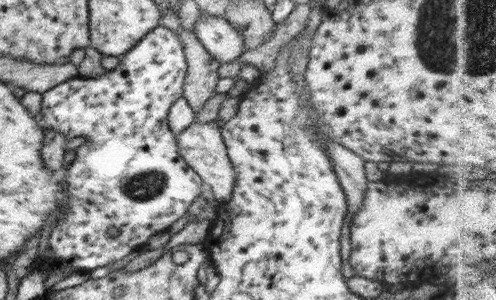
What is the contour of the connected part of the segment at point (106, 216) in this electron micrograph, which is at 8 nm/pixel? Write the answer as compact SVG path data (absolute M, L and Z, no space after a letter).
M160 28L159 30L151 30L140 39L135 47L132 47L125 55L123 55L121 61L113 70L107 70L105 74L100 75L96 79L87 79L84 77L75 77L65 83L61 83L49 89L49 91L42 93L42 104L39 116L44 119L46 127L49 130L55 130L57 133L63 133L67 139L73 139L74 137L85 137L85 143L80 145L76 150L75 159L71 165L65 169L65 183L67 183L67 189L65 189L65 199L63 199L63 211L59 217L59 221L55 221L57 225L52 227L51 234L49 235L49 252L46 258L39 259L39 266L33 265L33 271L39 269L44 273L45 277L53 277L53 275L63 275L66 277L68 273L87 271L90 272L97 267L103 267L123 259L125 255L129 255L132 251L148 245L160 235L163 231L169 229L170 225L173 225L180 217L183 217L187 213L187 209L195 197L203 191L205 183L197 175L195 171L187 165L187 162L180 156L178 152L178 141L176 140L177 134L173 133L168 126L168 113L170 107L174 101L177 101L183 95L183 87L185 76L187 75L186 59L184 56L184 49L181 40L178 35L167 28Z

